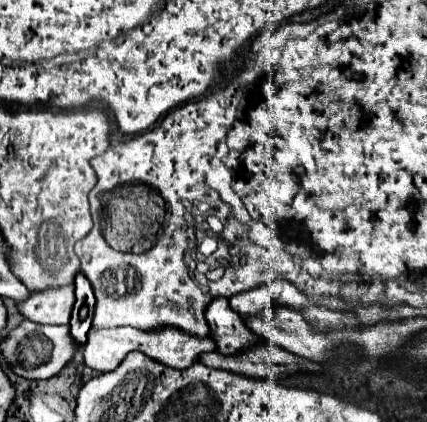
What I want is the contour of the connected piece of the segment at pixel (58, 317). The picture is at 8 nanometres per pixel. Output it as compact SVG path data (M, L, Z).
M74 285L48 287L44 291L32 293L30 299L18 303L20 313L36 323L64 325L70 321L74 307Z

